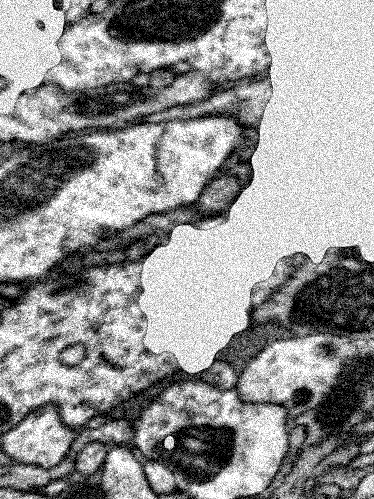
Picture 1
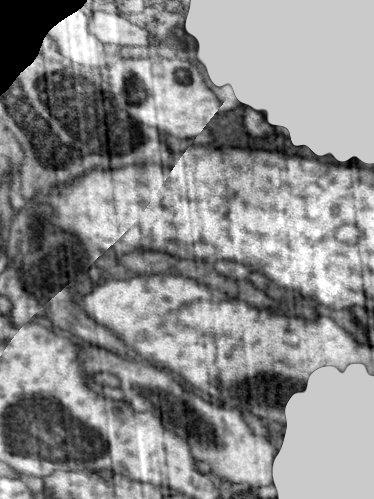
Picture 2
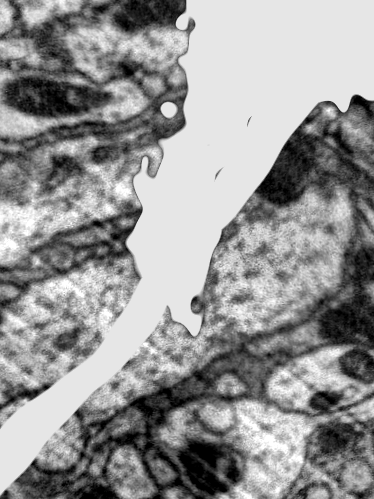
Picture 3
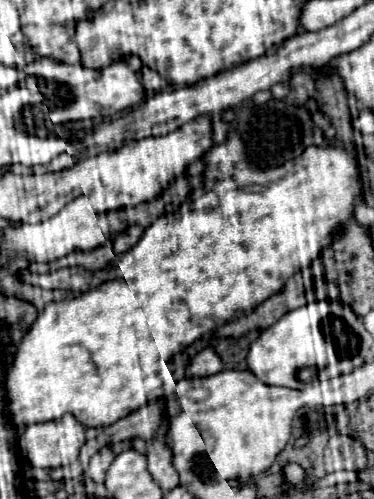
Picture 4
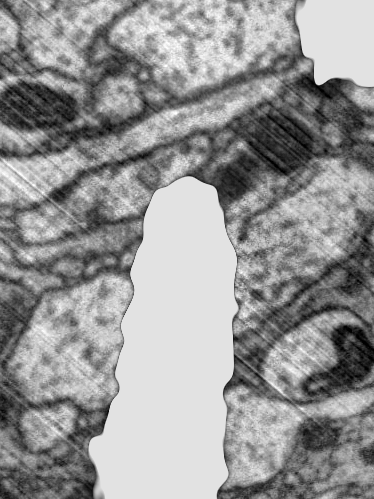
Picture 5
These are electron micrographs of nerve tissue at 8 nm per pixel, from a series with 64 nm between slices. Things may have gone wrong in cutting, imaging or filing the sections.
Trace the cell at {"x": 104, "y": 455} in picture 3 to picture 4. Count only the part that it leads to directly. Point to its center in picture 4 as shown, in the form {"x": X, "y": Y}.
{"x": 99, "y": 465}

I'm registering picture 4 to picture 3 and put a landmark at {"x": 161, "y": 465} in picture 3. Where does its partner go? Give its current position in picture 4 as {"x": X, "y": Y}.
{"x": 164, "y": 475}

